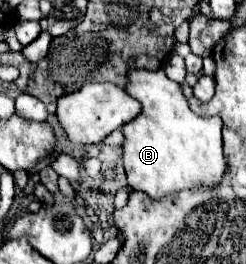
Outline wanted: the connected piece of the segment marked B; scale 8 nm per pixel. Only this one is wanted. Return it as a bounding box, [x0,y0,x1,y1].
[122,59,224,199]

